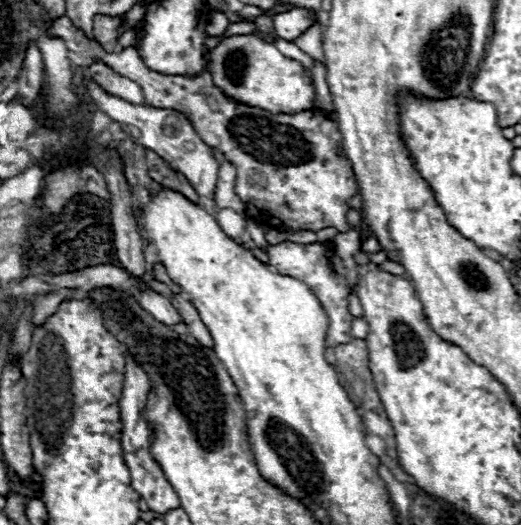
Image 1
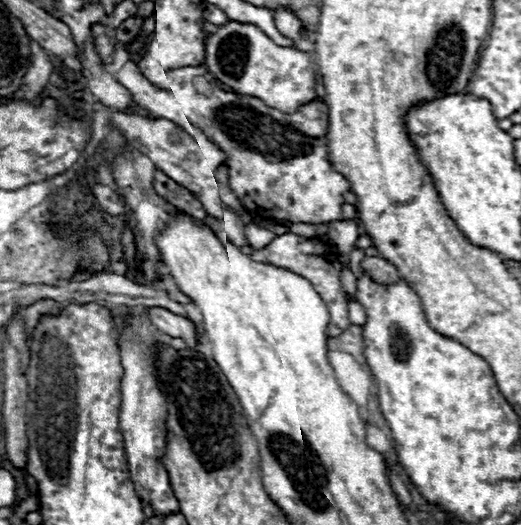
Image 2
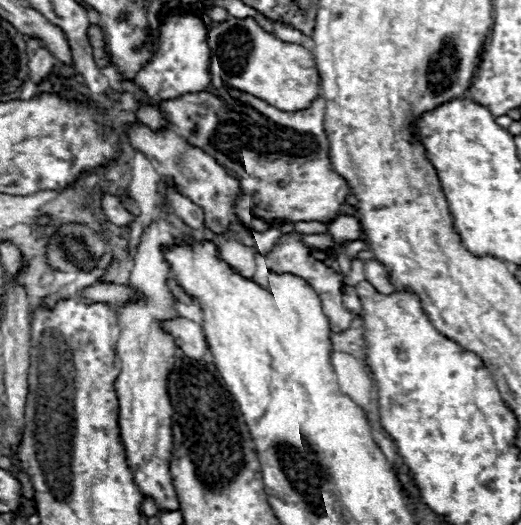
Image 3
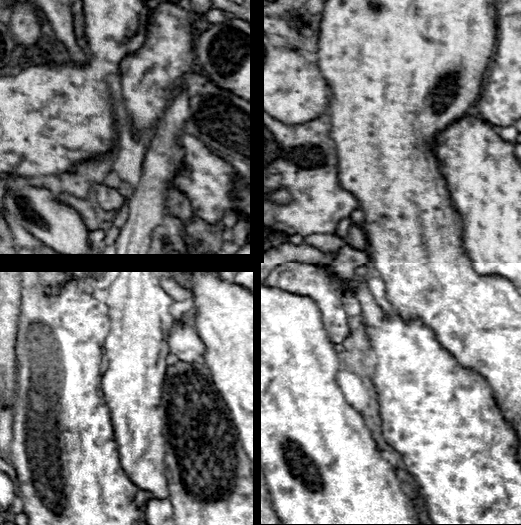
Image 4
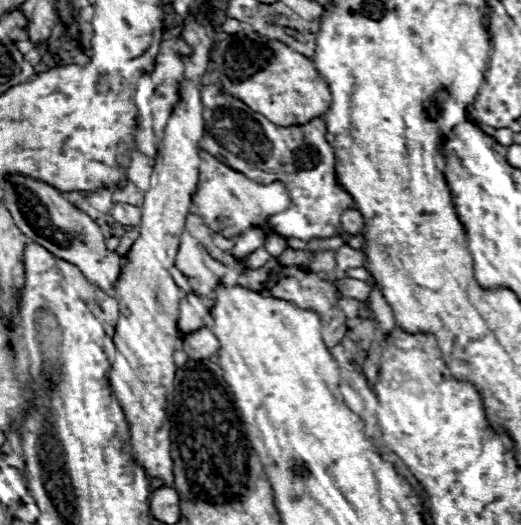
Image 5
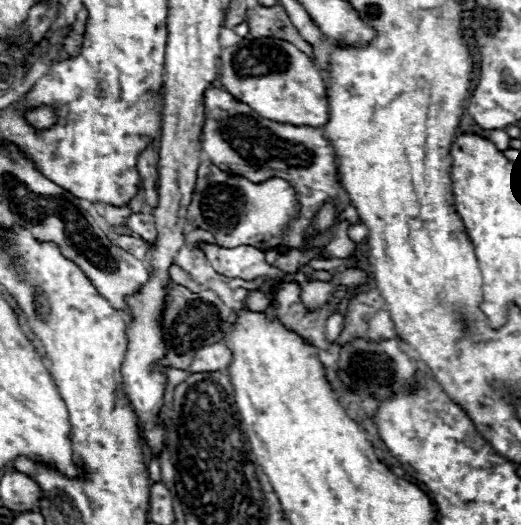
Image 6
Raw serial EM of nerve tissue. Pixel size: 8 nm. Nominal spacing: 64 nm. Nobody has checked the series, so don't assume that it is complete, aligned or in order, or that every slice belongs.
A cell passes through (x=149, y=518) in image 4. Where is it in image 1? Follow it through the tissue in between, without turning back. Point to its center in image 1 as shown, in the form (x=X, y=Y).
(x=177, y=522)

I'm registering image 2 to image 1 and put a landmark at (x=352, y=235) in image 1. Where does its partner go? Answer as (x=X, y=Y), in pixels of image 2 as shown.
(x=349, y=226)

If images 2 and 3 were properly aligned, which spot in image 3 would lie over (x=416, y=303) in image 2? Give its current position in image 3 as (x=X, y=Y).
(x=416, y=300)

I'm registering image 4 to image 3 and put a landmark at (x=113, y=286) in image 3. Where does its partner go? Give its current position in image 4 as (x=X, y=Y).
(x=102, y=283)

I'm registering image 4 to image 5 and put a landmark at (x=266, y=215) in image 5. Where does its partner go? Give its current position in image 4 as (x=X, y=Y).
(x=269, y=215)

